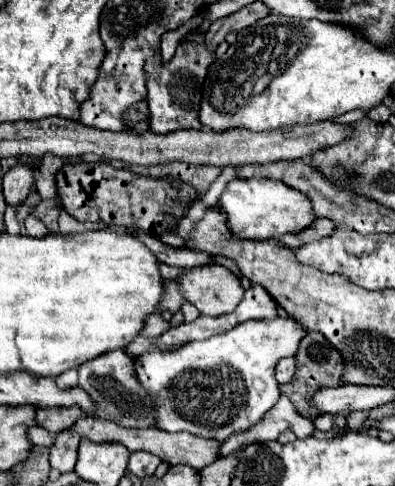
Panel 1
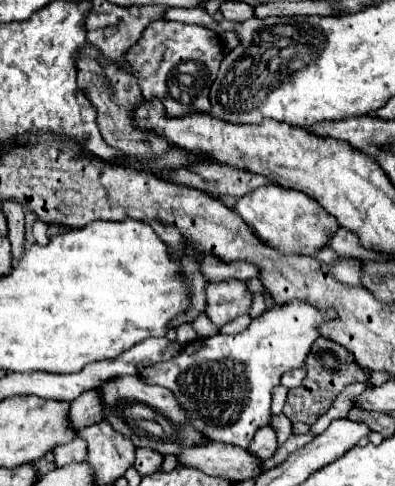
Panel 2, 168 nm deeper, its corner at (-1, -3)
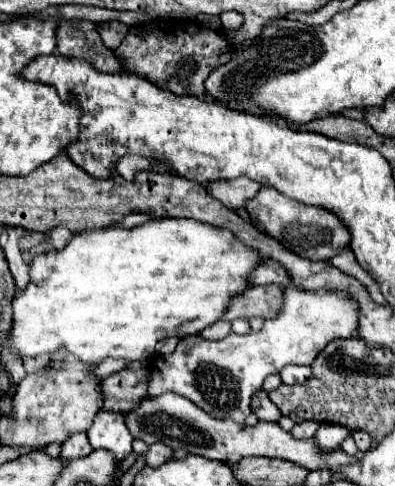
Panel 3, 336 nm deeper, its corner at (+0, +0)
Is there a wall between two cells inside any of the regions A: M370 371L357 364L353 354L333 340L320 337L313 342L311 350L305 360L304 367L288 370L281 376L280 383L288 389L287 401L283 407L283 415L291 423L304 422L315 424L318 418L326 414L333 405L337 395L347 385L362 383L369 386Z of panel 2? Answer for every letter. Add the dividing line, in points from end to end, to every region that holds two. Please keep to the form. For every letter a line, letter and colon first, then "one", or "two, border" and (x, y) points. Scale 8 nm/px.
A: two, border (304, 367), (305, 375), (300, 384), (288, 389)

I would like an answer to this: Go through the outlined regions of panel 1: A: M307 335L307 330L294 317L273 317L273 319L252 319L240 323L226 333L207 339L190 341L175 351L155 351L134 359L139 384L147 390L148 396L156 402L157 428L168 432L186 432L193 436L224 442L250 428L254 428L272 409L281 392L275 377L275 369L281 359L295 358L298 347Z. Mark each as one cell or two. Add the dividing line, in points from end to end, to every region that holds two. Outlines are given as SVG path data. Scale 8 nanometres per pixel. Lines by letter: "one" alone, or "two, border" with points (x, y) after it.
A: one

